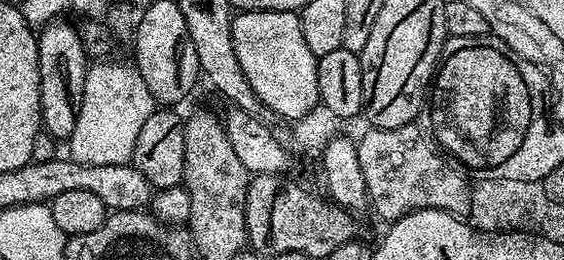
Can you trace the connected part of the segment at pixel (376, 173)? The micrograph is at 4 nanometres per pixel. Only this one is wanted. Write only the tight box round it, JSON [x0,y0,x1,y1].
[358,125,473,221]

